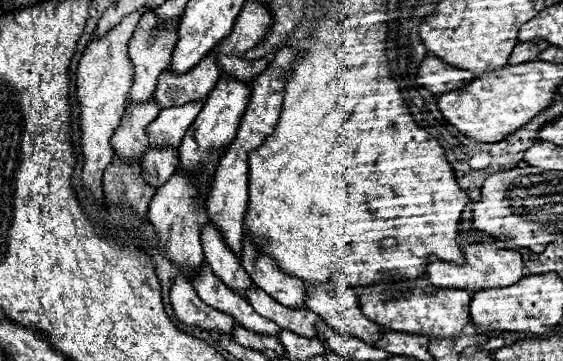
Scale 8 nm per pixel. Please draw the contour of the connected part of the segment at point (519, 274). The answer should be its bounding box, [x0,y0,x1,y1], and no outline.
[428,247,524,293]

